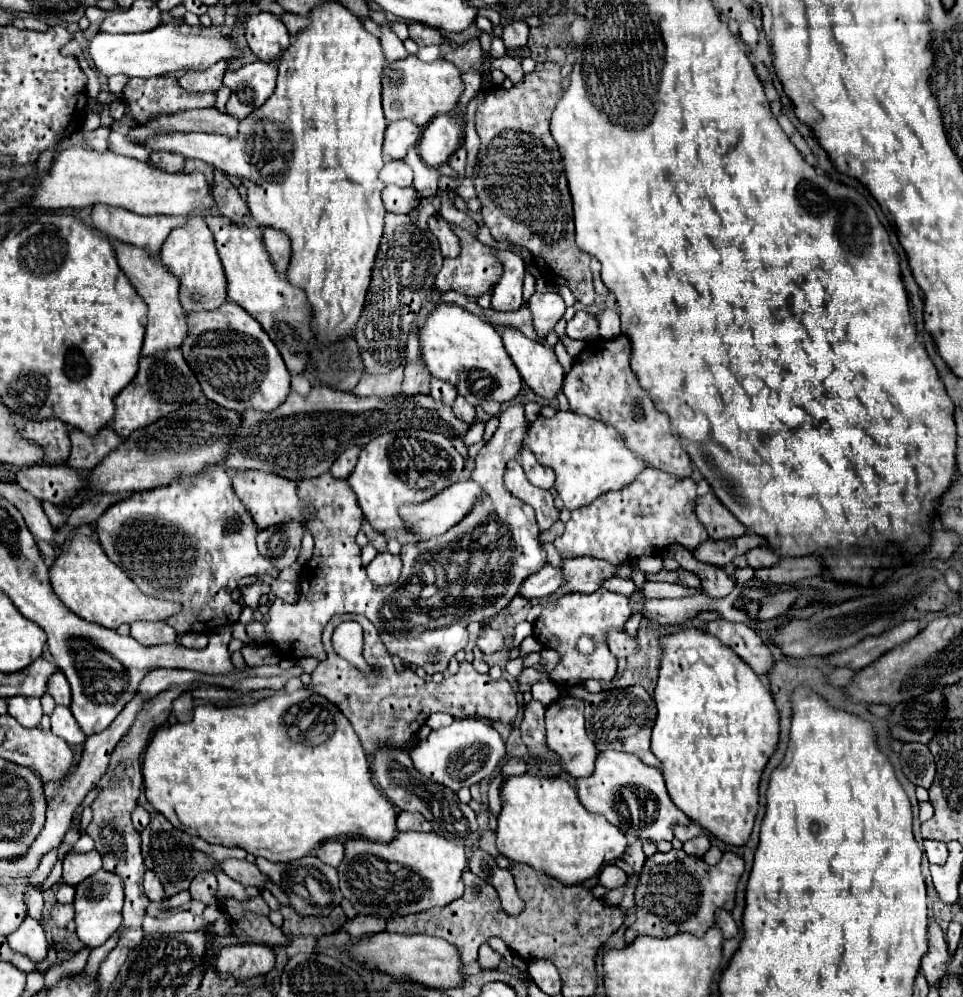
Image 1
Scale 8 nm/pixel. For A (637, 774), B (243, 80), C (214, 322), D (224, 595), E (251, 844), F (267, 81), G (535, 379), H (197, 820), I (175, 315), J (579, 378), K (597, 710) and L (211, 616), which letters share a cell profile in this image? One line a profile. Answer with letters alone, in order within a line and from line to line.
A
B F
C
D L
E H
G
I
J
K

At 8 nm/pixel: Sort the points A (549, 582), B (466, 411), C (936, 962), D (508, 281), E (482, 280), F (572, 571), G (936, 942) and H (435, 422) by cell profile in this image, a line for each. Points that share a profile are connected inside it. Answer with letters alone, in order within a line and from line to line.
A
B
C G
D
E
F
H

